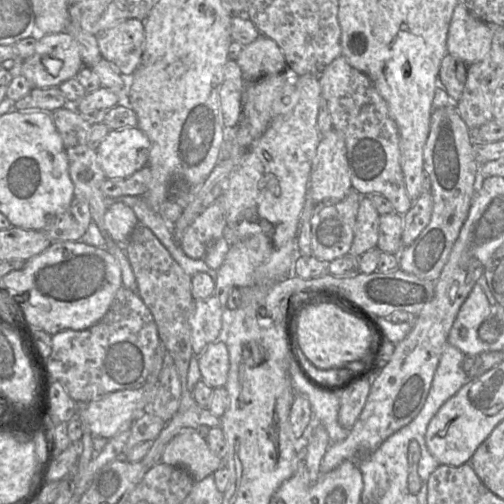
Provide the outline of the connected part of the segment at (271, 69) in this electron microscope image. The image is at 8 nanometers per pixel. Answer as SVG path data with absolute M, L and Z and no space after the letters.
M262 34L252 43L244 45L241 55L235 61L242 71L245 83L253 83L288 70L285 56L278 44Z

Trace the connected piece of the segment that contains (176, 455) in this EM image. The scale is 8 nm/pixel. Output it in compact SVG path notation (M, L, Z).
M185 429L177 434L164 448L161 461L186 469L195 482L202 481L224 465L196 429Z

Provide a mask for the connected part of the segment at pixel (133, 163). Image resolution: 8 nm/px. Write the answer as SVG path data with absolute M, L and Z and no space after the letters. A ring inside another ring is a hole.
M136 127L110 130L96 148L106 179L127 178L148 163L150 140Z

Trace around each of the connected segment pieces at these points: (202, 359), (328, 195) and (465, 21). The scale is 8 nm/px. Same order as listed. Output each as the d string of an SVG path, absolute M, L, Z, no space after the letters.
M224 340L209 344L198 356L202 380L213 389L224 387L230 367L229 352Z
M335 129L321 136L315 157L312 161L308 194L317 205L323 201L341 200L353 190L350 178L349 164L345 140Z
M463 3L453 11L447 35L447 53L467 66L482 61L490 52L493 27L475 17Z

